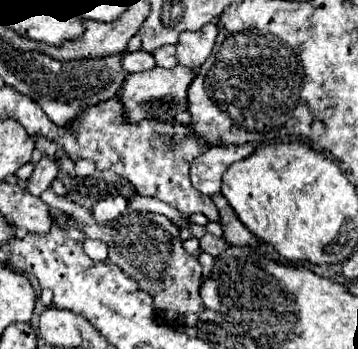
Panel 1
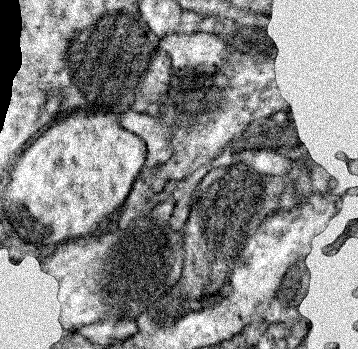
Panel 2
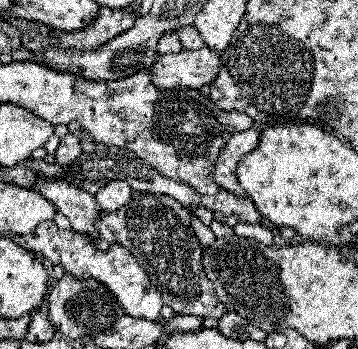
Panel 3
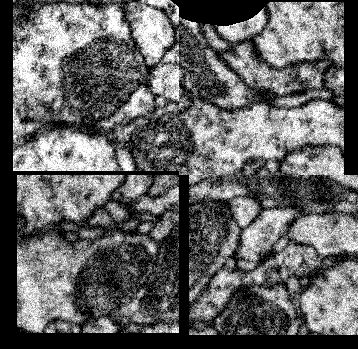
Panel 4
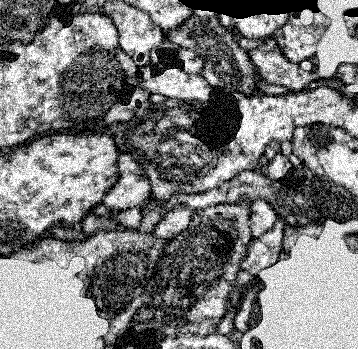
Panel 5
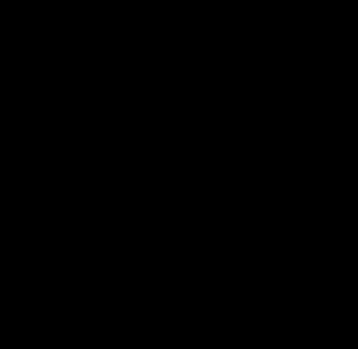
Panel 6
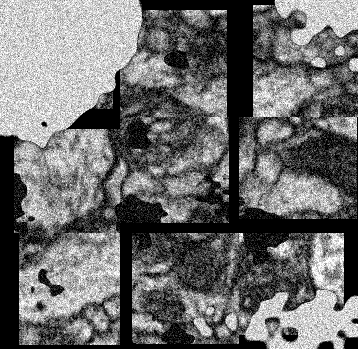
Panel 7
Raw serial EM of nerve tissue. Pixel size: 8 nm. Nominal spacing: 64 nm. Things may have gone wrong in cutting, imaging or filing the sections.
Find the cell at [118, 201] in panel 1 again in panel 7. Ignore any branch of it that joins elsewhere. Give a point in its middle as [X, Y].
[269, 166]

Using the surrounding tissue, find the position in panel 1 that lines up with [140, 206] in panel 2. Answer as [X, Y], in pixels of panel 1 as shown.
[233, 235]

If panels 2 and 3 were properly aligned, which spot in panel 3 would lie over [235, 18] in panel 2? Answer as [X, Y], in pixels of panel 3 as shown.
[138, 41]

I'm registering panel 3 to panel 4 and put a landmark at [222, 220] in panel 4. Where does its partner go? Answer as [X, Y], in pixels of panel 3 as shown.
[130, 207]

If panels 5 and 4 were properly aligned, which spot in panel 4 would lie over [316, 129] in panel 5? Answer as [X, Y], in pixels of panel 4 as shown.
[309, 147]

